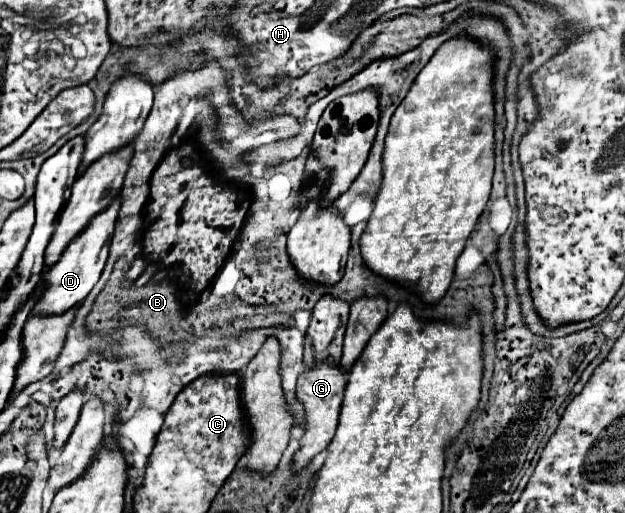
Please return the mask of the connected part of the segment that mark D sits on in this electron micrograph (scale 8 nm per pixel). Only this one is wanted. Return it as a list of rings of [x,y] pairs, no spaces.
[[[119,197],[109,205],[109,209],[105,209],[105,213],[99,213],[99,217],[95,217],[95,221],[91,221],[91,225],[75,241],[71,241],[71,245],[67,247],[67,253],[63,253],[61,261],[45,273],[43,291],[41,291],[39,301],[33,307],[31,315],[37,315],[37,317],[61,315],[61,313],[73,309],[75,305],[79,305],[91,293],[91,289],[99,281],[101,271],[107,261],[111,235],[113,235],[115,221],[117,221],[117,211],[119,211]]]

